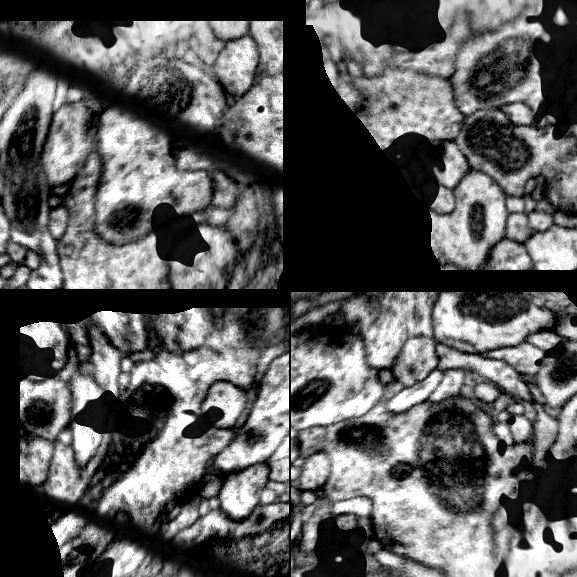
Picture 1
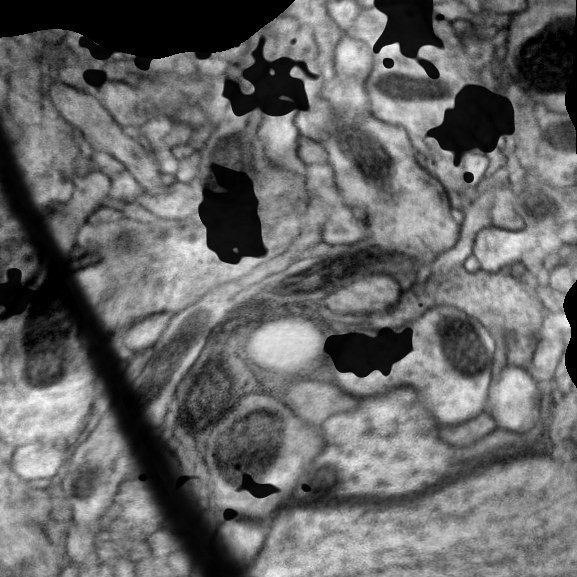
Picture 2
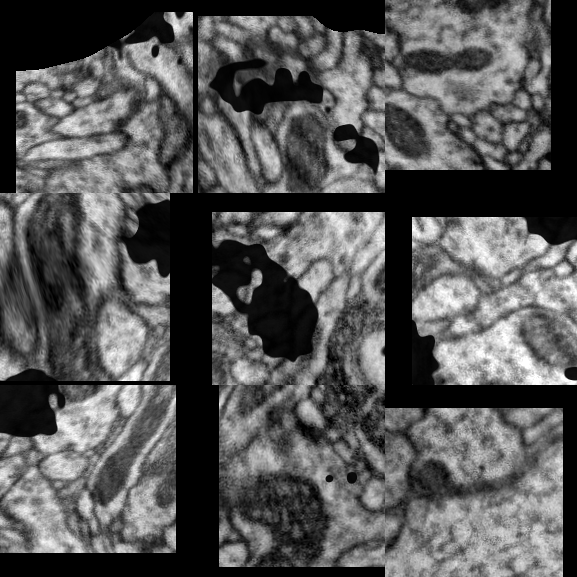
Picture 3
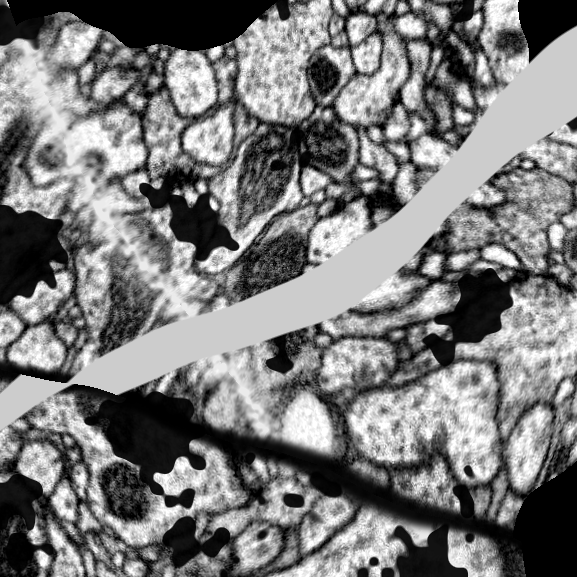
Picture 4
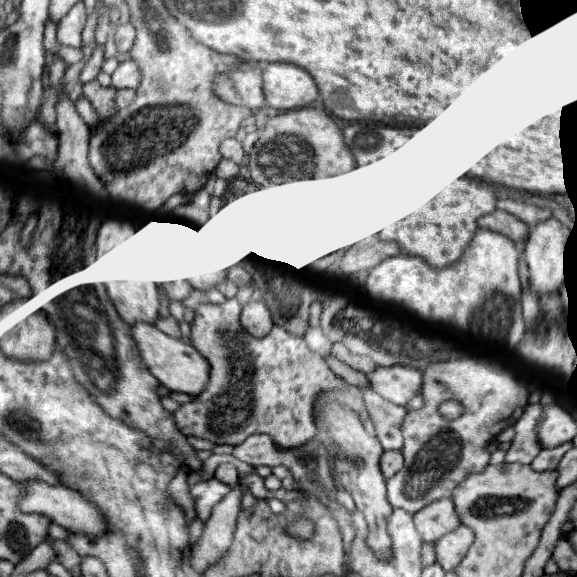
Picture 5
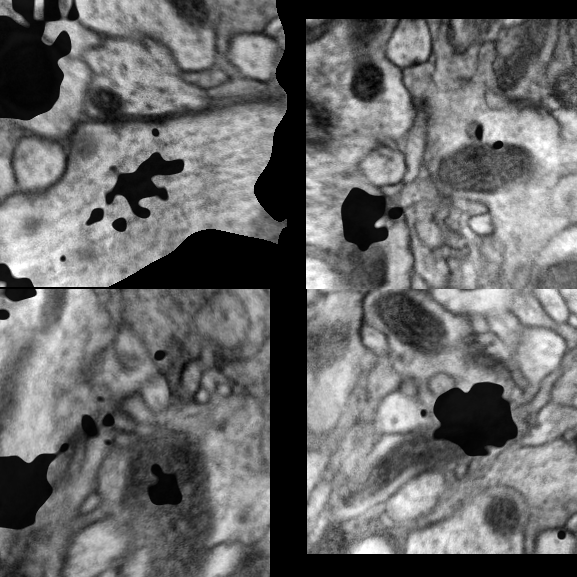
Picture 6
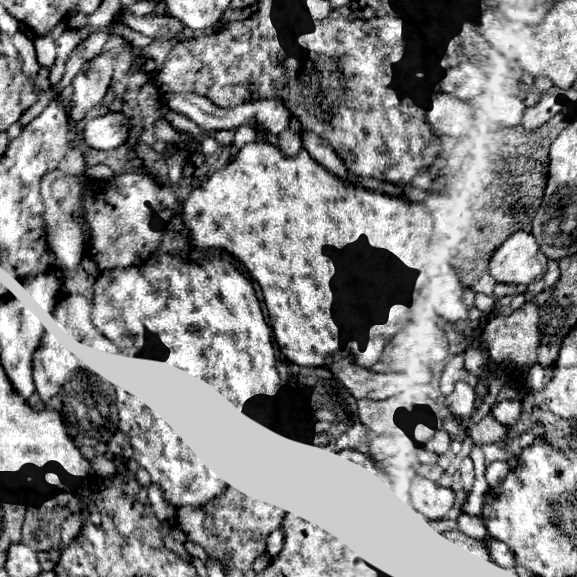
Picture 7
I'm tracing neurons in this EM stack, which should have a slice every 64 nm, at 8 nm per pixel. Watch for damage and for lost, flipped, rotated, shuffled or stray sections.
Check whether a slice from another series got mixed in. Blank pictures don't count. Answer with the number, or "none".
7

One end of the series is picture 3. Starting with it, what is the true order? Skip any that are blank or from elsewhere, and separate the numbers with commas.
3, 2, 5, 6, 1, 4

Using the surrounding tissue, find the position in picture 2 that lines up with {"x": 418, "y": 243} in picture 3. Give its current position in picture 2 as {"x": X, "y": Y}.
{"x": 334, "y": 246}

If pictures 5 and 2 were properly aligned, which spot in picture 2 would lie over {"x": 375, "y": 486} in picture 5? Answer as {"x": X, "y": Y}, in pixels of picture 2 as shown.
{"x": 286, "y": 136}

